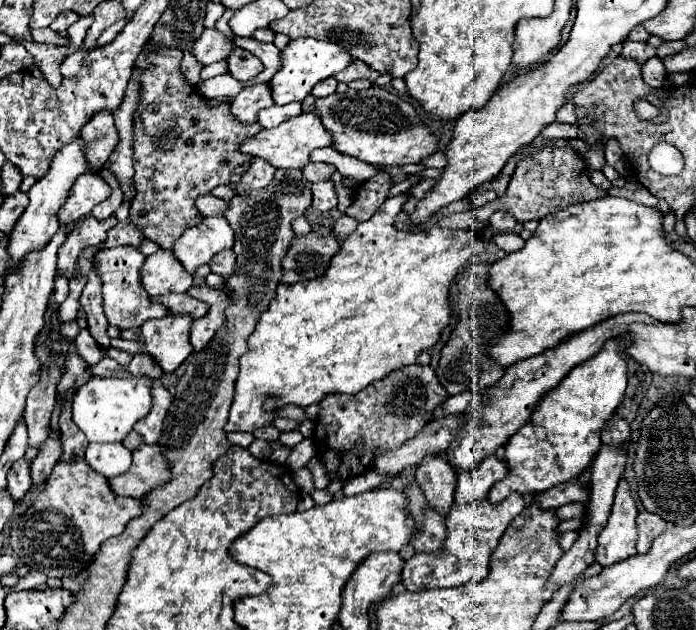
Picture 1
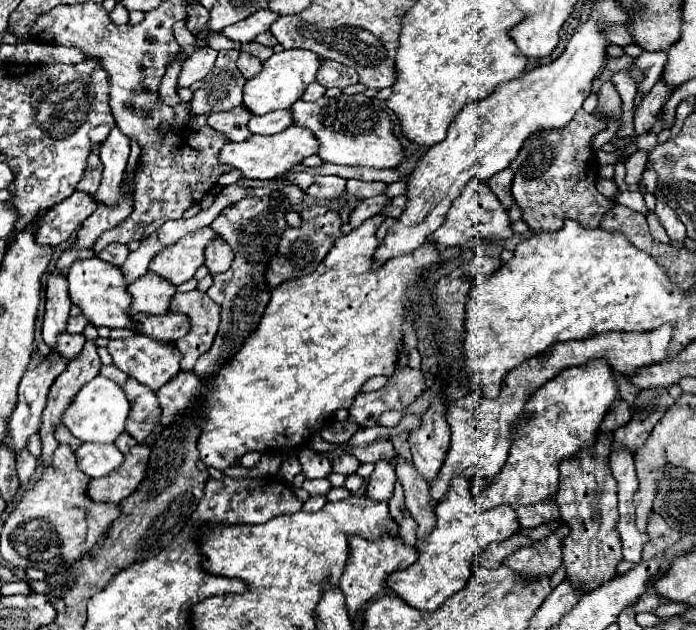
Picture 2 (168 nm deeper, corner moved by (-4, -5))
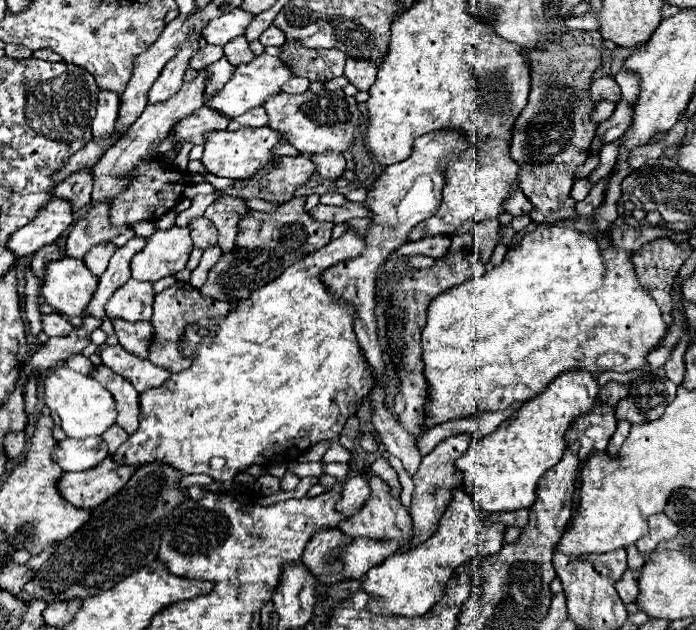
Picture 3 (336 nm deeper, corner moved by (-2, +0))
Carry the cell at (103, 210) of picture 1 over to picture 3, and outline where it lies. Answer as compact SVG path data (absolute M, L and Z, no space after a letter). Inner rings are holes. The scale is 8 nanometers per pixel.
M111 90L99 92L97 116L93 120L93 136L109 136L113 132L115 118L117 118L117 104L119 104L117 92Z

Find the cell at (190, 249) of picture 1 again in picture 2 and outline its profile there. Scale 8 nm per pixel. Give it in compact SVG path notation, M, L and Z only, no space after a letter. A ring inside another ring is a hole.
M211 227L197 229L195 233L189 233L175 245L167 247L159 257L155 257L149 265L149 271L159 273L159 277L181 285L189 279L193 279L195 271L205 263L205 247L219 237Z

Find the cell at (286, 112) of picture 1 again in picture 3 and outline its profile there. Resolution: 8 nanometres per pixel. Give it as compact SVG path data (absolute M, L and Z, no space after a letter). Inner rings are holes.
M253 108L233 120L229 120L227 124L227 130L241 130L241 128L261 128L261 126L267 126L267 120L269 116L265 116L265 108Z

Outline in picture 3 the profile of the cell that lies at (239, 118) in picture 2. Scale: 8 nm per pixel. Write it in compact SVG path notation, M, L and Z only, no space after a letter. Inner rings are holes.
M199 108L195 110L191 116L179 120L169 136L175 138L175 148L185 144L185 142L191 142L191 144L203 144L203 136L207 132L213 132L213 130L225 130L225 124L229 120L225 120L225 116L217 116L217 112L213 112L211 108Z

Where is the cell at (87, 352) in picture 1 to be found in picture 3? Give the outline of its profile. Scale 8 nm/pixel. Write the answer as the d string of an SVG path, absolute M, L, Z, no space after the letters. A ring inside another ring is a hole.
M45 314L41 316L41 326L47 336L67 336L73 330L73 324L67 322L59 314Z

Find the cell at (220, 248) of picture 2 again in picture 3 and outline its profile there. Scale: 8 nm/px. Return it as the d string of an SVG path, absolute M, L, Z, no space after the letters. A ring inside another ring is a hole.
M205 216L193 218L189 222L189 230L191 230L191 240L197 248L205 250L205 248L217 244L217 228L213 228L213 222L207 220Z

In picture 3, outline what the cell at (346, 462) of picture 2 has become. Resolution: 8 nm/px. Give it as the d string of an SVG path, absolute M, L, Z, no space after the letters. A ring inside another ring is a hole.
M347 230L343 236L339 236L337 240L331 240L325 248L301 258L299 262L291 264L277 280L273 280L271 284L265 284L263 288L251 292L251 296L243 302L237 304L235 310L231 310L227 316L221 316L221 318L209 318L209 320L199 320L197 324L191 324L185 328L185 334L181 336L181 342L179 342L179 350L185 358L191 358L191 366L187 370L181 370L177 374L171 374L159 388L151 388L147 392L141 392L139 394L139 428L137 432L133 432L111 456L113 460L117 460L119 464L129 464L129 466L145 466L145 464L151 464L151 462L163 462L163 464L169 464L173 466L175 470L179 470L181 474L207 474L211 476L215 482L221 482L221 492L223 494L229 494L233 490L233 478L239 474L239 472L245 472L249 466L253 464L259 464L259 466L267 466L273 464L273 462L281 462L283 464L289 464L293 462L301 452L305 452L307 448L311 448L313 444L321 442L321 440L327 440L329 442L329 448L327 448L327 454L325 454L325 462L349 462L351 460L351 454L343 448L343 446L337 446L339 442L339 434L343 430L343 426L347 424L347 420L351 416L355 416L357 408L361 406L363 398L369 396L371 388L373 388L373 378L371 378L371 368L363 356L363 350L361 346L357 344L355 336L353 336L353 310L345 304L341 304L339 300L333 300L329 296L329 290L325 288L325 284L321 284L319 280L319 274L323 272L323 268L329 268L341 260L347 260L347 258L353 258L357 254L363 252L363 238L357 236L353 230ZM205 328L207 330L207 336L199 336L197 332Z

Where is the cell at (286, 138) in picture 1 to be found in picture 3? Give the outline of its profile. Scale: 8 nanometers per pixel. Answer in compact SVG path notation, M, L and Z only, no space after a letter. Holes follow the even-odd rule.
M263 126L263 128L245 128L241 132L227 132L227 130L209 132L209 134L205 134L201 164L213 176L243 180L243 178L253 176L257 170L265 168L267 162L273 160L271 148L275 144L279 144L279 142L283 142L283 140L277 138L277 132L273 132L269 126Z

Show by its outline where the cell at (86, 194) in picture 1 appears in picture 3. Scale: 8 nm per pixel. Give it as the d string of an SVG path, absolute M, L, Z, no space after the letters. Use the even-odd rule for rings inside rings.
M53 198L35 214L29 224L11 234L7 248L15 254L15 258L31 256L43 246L55 242L71 226L71 222L73 210L69 208L67 200Z

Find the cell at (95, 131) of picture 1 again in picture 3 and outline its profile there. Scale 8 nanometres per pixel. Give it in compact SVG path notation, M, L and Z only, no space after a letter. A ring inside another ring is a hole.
M91 170L89 172L77 172L69 176L69 180L55 186L55 198L69 200L73 204L73 212L85 208L91 204L91 192L93 192L93 180Z

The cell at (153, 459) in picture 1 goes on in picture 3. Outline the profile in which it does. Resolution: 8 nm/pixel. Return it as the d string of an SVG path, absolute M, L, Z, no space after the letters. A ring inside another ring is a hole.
M105 458L99 466L85 472L65 472L61 480L57 480L57 490L75 508L93 510L119 492L127 484L133 470L135 468Z

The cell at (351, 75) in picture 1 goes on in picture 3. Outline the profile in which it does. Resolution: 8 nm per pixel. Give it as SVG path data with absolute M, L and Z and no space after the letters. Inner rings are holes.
M287 40L279 58L295 76L311 82L343 76L345 54L337 48L313 50L303 46L299 40Z

